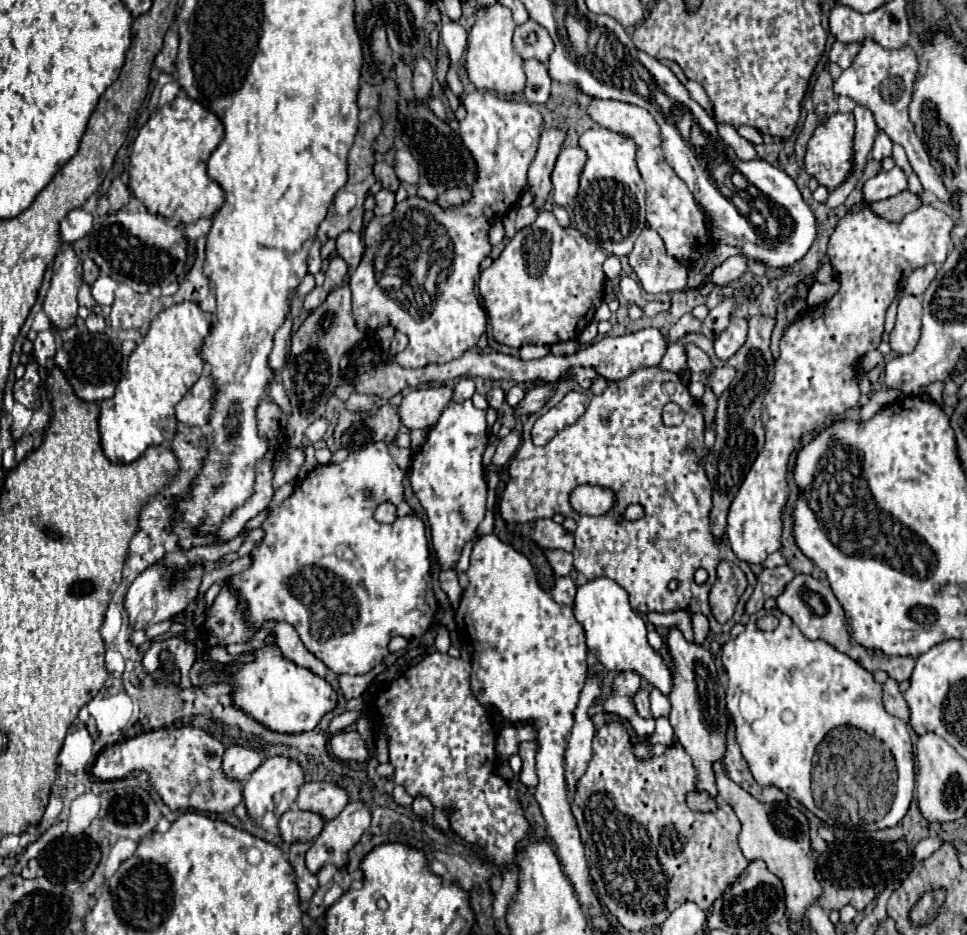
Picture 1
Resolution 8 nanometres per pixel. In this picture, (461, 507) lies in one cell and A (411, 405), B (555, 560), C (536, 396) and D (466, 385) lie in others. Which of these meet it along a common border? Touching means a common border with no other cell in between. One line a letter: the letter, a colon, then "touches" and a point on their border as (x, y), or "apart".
A: touches (439, 417)
B: apart
C: apart
D: touches (462, 400)

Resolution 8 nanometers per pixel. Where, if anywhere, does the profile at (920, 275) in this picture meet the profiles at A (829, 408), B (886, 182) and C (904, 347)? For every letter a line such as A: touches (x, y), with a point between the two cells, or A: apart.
A: touches (917, 269)
B: apart
C: touches (912, 294)

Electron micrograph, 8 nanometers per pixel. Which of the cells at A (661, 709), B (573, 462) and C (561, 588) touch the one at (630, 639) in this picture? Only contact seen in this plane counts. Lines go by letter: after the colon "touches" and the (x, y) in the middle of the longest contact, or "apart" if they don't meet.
A: touches (659, 691)
B: touches (620, 587)
C: touches (574, 597)

